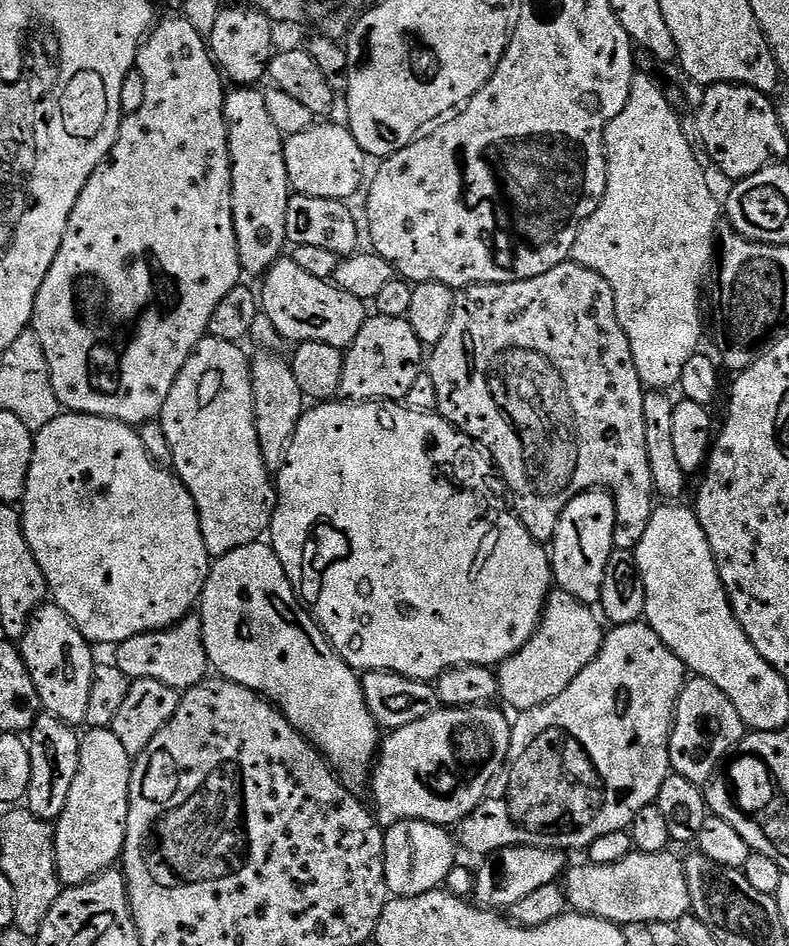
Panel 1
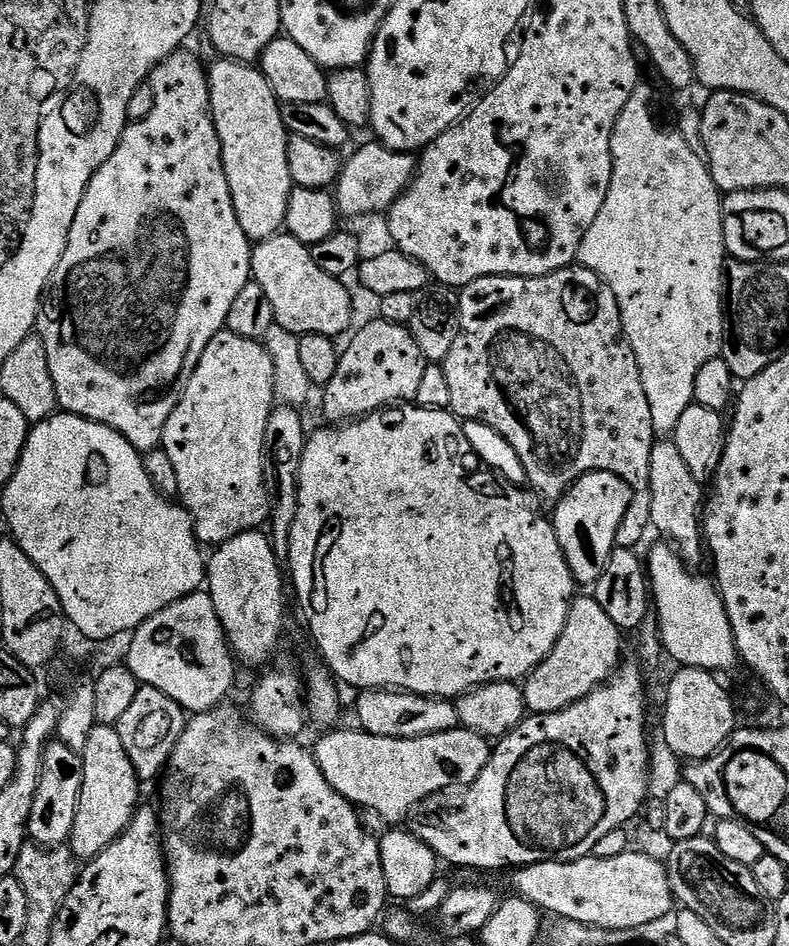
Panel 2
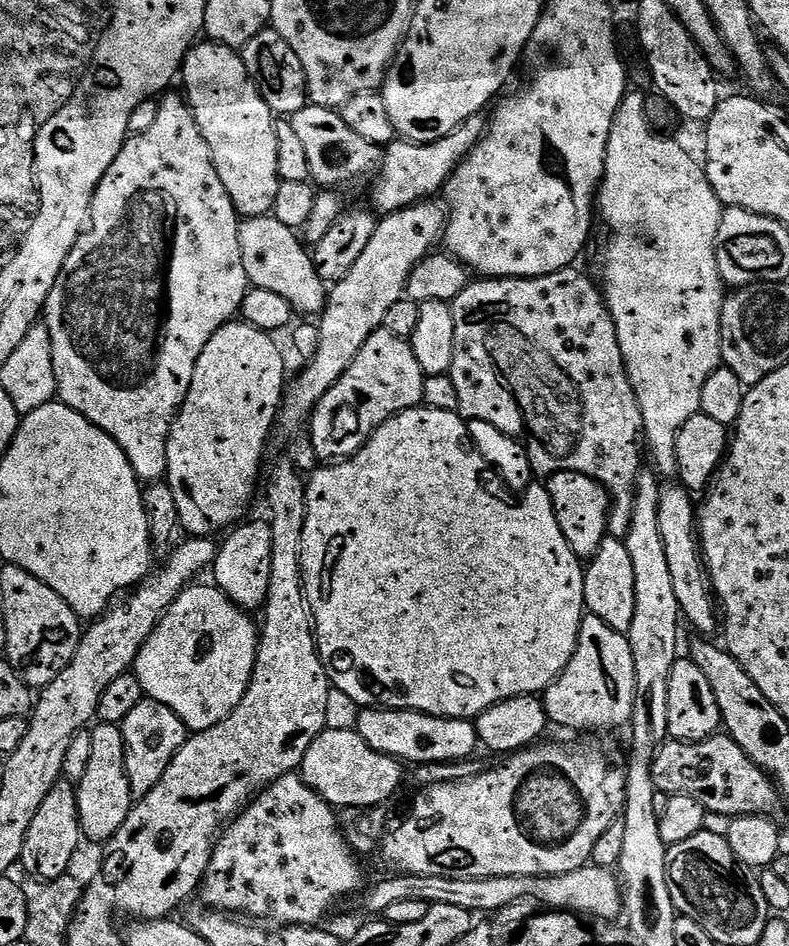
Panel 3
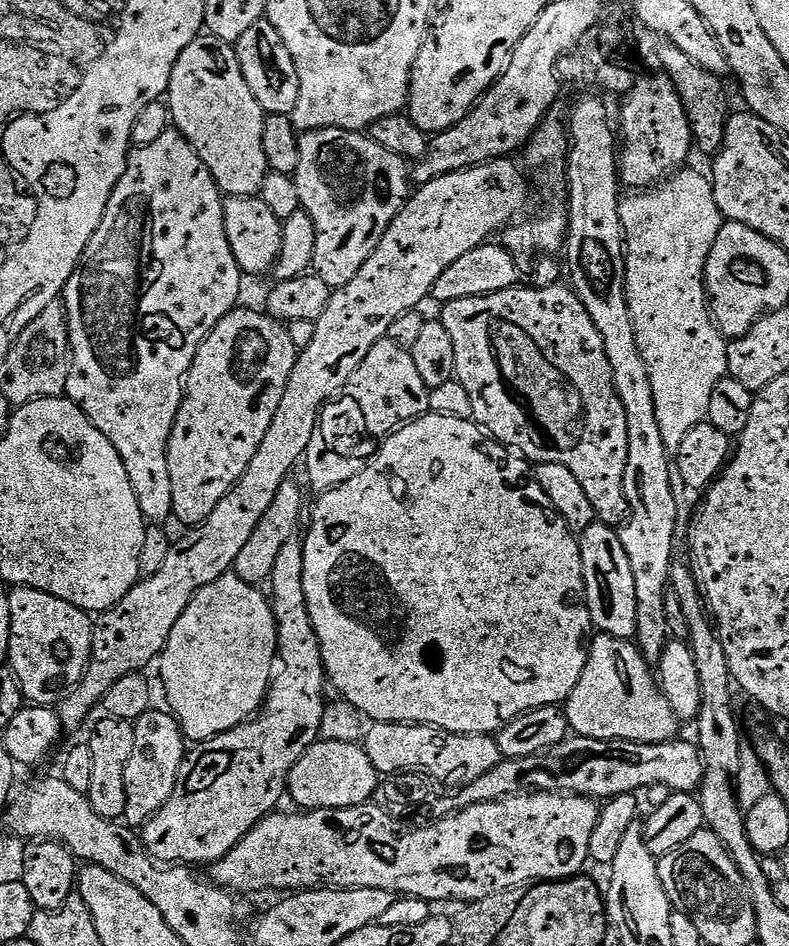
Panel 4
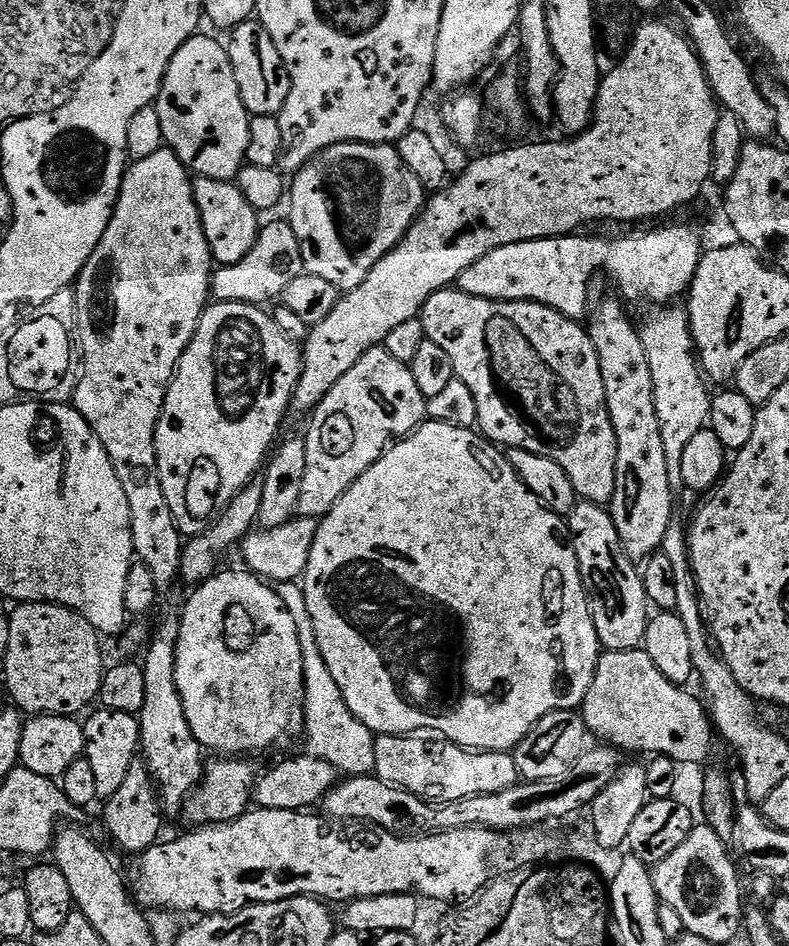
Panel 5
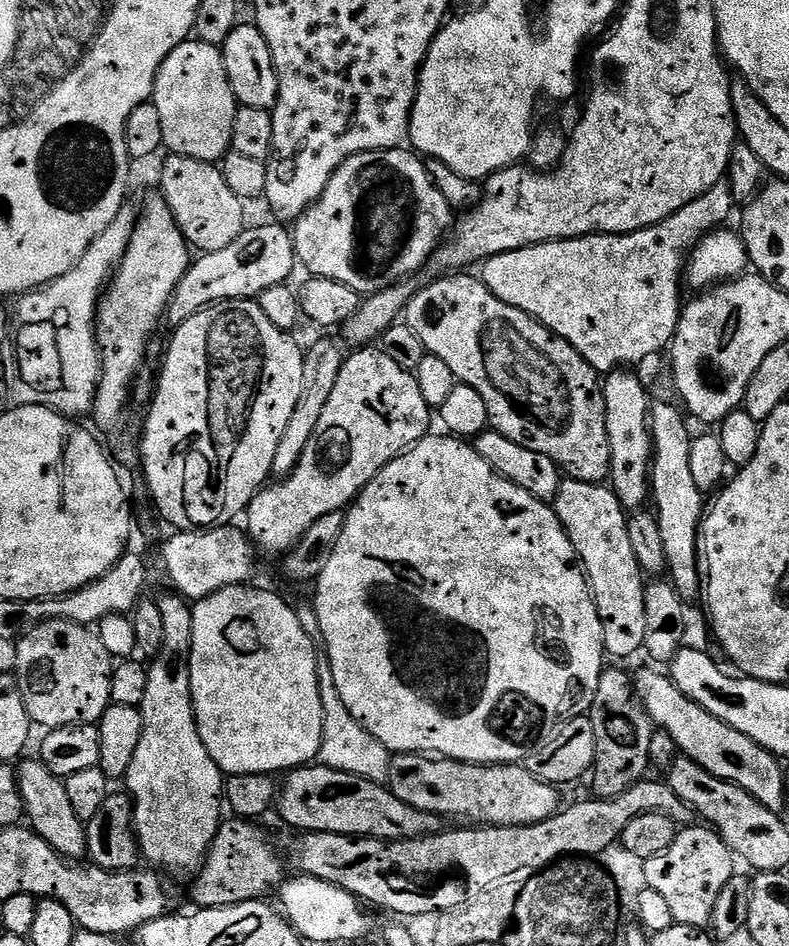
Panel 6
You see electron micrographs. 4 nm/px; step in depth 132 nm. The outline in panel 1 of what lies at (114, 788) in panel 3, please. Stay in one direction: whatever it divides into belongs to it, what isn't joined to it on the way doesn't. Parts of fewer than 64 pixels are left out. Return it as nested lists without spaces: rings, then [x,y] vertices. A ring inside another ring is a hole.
[[[88,728],[80,738],[80,753],[78,754],[78,774],[74,774],[74,783],[70,785],[70,794],[66,798],[66,810],[54,822],[56,837],[54,838],[54,854],[56,855],[56,869],[60,875],[61,885],[75,886],[85,884],[87,880],[92,880],[100,876],[103,872],[109,871],[112,864],[121,859],[124,854],[124,843],[126,842],[126,814],[130,810],[130,778],[132,777],[132,766],[134,757],[122,747],[122,741],[118,734],[114,734],[111,728]]]

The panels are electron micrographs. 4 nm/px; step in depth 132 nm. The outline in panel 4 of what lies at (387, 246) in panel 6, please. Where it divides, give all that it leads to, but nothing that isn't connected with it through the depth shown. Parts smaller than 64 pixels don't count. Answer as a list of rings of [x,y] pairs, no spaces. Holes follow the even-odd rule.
[[[323,128],[300,136],[300,161],[294,179],[300,191],[303,211],[308,212],[314,222],[316,237],[311,271],[322,278],[328,288],[335,290],[346,286],[346,282],[350,282],[350,278],[354,278],[354,274],[366,266],[366,258],[374,254],[390,222],[394,222],[408,201],[409,165],[398,154],[390,154],[390,150],[378,146],[371,135],[341,128]]]

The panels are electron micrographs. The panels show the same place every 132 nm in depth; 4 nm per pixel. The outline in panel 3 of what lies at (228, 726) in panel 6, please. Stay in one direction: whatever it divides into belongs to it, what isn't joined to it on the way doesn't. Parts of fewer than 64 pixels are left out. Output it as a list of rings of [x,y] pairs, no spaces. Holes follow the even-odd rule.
[[[200,583],[185,588],[165,610],[134,665],[145,697],[170,706],[192,734],[218,726],[242,702],[260,645],[257,621],[255,624],[221,588]]]

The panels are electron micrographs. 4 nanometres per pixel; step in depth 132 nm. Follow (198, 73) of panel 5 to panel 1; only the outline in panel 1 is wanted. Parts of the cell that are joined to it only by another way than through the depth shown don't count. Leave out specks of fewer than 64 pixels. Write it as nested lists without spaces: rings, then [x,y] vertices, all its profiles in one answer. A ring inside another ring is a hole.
[[[236,86],[225,95],[224,117],[232,159],[232,213],[241,269],[256,278],[271,270],[285,255],[286,206],[290,189],[286,174],[284,141],[266,111],[264,92],[256,86]]]

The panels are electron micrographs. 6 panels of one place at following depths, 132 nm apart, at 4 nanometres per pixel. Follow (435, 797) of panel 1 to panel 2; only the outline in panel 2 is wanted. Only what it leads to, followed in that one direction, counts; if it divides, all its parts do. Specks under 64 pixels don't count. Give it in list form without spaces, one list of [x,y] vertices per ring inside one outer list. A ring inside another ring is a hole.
[[[458,727],[454,730],[446,730],[438,734],[426,734],[418,738],[382,738],[381,736],[372,736],[369,732],[363,730],[355,730],[356,732],[332,732],[336,730],[328,730],[324,737],[317,742],[314,747],[314,755],[318,766],[322,770],[322,774],[326,778],[326,782],[330,782],[330,786],[334,786],[334,790],[338,790],[338,794],[342,794],[349,802],[356,805],[357,809],[365,810],[369,808],[376,816],[381,816],[384,820],[400,820],[411,813],[412,809],[417,808],[424,800],[431,800],[432,797],[447,793],[449,790],[463,790],[469,784],[478,778],[478,774],[482,774],[482,770],[486,766],[490,755],[490,744],[485,737],[478,735],[477,732],[470,731],[469,728]]]

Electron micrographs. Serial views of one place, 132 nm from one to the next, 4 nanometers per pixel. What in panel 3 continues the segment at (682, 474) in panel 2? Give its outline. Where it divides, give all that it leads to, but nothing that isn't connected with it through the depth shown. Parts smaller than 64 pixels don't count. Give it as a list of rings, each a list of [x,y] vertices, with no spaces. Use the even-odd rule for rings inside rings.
[[[668,482],[660,489],[658,506],[658,530],[662,530],[662,546],[666,546],[666,562],[674,585],[674,595],[678,598],[680,615],[697,628],[704,638],[715,637],[718,632],[718,608],[714,603],[714,593],[706,575],[706,565],[702,559],[702,549],[698,539],[698,508],[692,505],[693,493],[679,482]]]

